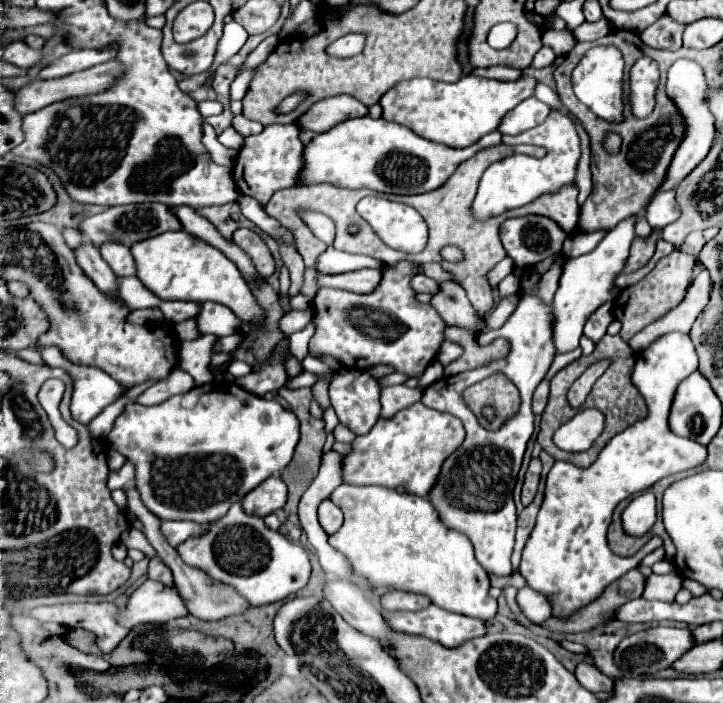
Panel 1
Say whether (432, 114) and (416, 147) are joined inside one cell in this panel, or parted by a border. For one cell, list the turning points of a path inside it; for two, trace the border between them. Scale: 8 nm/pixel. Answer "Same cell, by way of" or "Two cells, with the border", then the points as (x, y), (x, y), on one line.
Two cells, with the border (382, 117), (385, 120), (397, 122), (397, 124), (410, 128), (417, 136), (425, 140), (444, 144), (451, 148), (466, 148), (481, 139)

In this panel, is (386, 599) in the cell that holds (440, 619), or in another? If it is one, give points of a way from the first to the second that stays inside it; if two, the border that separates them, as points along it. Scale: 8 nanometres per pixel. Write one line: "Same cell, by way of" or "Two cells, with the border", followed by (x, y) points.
Two cells, with the border (382, 610), (386, 610), (387, 612), (392, 613), (410, 612), (422, 610), (423, 608), (430, 606), (432, 603)

